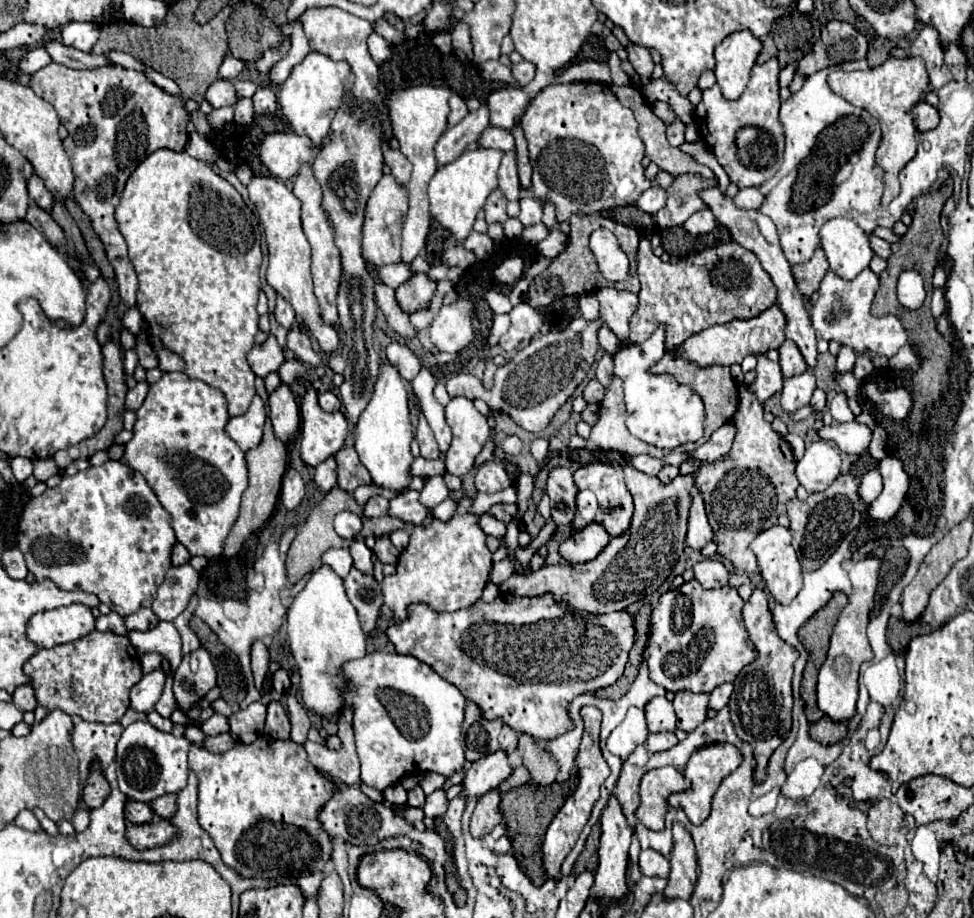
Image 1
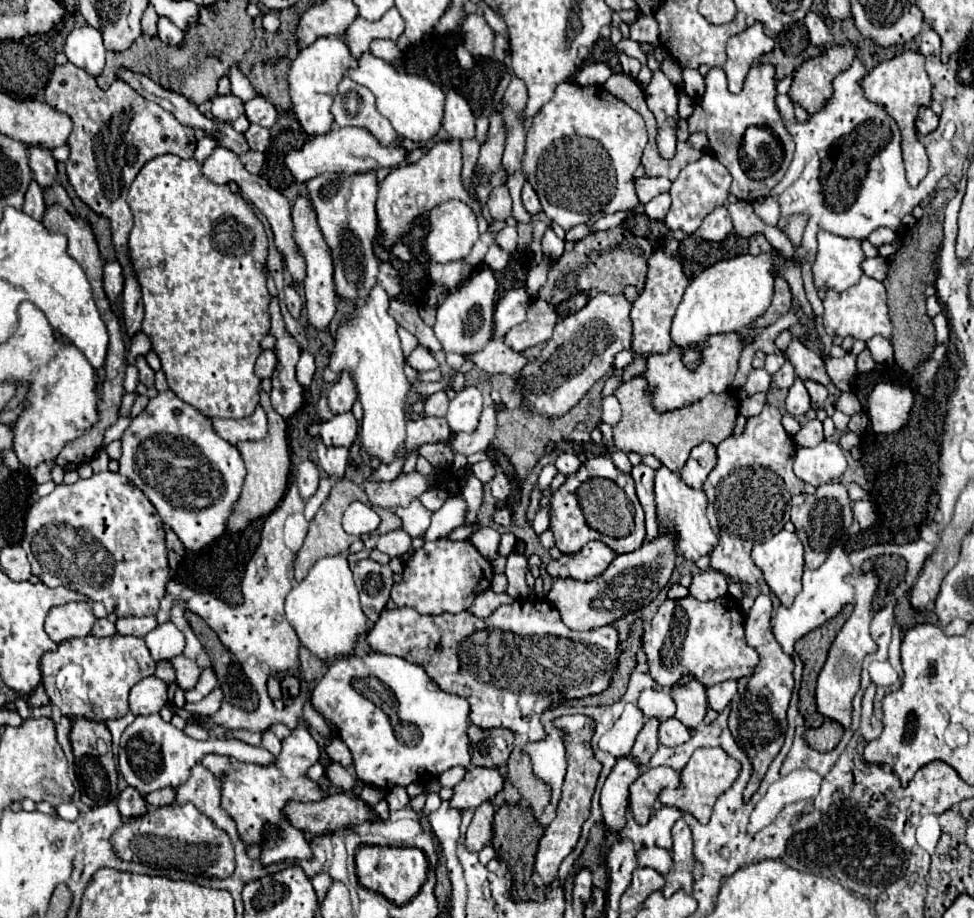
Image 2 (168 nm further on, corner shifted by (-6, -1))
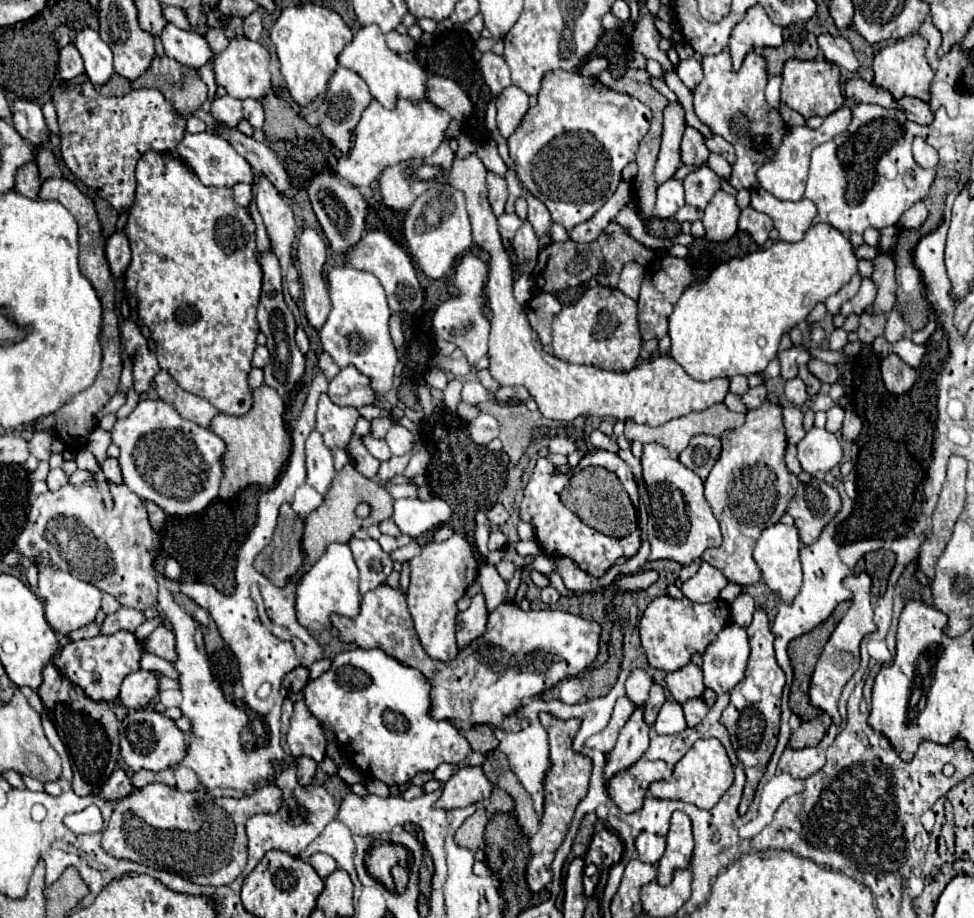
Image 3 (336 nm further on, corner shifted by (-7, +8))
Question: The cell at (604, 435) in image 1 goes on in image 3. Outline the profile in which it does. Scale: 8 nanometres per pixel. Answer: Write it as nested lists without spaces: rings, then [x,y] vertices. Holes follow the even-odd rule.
[[[717,403],[717,405],[713,405],[713,407],[709,407],[709,409],[701,411],[701,413],[689,413],[689,415],[685,415],[685,417],[671,419],[671,421],[659,425],[659,427],[637,425],[637,423],[633,423],[633,421],[627,421],[627,423],[625,423],[625,437],[627,437],[629,441],[641,441],[641,443],[651,443],[651,441],[655,441],[655,443],[667,447],[669,453],[671,453],[671,457],[677,459],[679,453],[689,445],[691,437],[701,435],[701,433],[703,433],[703,435],[721,437],[723,431],[727,431],[727,429],[735,429],[735,427],[741,427],[743,423],[745,423],[745,413],[733,413],[733,411],[729,411],[723,403]]]

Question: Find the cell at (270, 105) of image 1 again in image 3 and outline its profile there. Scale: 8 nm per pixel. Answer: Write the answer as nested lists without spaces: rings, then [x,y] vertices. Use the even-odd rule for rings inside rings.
[[[245,99],[243,101],[243,117],[251,123],[253,129],[261,129],[265,115],[263,115],[263,105],[257,99]]]

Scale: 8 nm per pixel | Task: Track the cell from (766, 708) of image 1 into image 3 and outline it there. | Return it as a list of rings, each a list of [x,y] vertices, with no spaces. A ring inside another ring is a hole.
[[[757,609],[753,615],[753,623],[747,627],[749,635],[749,645],[751,645],[751,655],[749,655],[749,665],[745,669],[745,679],[731,689],[731,701],[727,709],[721,715],[721,723],[727,727],[733,749],[743,763],[743,771],[747,775],[745,781],[745,791],[743,799],[739,803],[739,813],[745,815],[747,807],[753,801],[755,789],[759,779],[765,773],[765,767],[773,755],[773,749],[777,745],[777,735],[779,735],[779,701],[781,701],[781,691],[785,685],[785,673],[775,661],[775,651],[773,651],[773,639],[775,635],[769,629],[767,615]]]

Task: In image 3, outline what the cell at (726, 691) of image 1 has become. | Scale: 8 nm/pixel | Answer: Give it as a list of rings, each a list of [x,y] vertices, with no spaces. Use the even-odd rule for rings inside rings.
[[[727,625],[703,653],[705,687],[717,695],[731,691],[745,673],[749,659],[747,631],[739,625]]]

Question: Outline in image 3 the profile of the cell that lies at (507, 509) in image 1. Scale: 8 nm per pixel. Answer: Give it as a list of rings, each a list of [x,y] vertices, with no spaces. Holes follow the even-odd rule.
[[[497,503],[497,505],[493,505],[493,507],[487,511],[487,519],[489,519],[493,525],[501,527],[501,525],[505,525],[505,521],[509,519],[509,511],[507,511],[501,503]]]

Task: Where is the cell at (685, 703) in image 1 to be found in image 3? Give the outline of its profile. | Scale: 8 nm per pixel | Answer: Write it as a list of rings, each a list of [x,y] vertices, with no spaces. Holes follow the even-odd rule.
[[[687,663],[683,669],[667,673],[665,681],[667,681],[667,689],[679,703],[685,703],[687,699],[701,697],[705,691],[703,673],[695,663]]]

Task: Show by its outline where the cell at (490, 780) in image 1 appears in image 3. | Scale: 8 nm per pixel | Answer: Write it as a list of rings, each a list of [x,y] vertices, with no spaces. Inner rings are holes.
[[[461,767],[443,785],[443,795],[437,799],[435,807],[451,811],[467,807],[471,803],[481,803],[491,795],[491,783],[483,775],[481,767]]]

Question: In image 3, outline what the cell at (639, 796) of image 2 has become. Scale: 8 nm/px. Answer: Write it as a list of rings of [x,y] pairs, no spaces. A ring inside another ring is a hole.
[[[635,761],[631,767],[619,771],[607,781],[609,799],[623,811],[639,811],[645,791],[653,781],[671,779],[671,769],[665,761]]]

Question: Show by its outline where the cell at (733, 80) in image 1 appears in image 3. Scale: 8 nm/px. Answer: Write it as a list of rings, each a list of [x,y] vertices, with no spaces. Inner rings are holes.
[[[761,5],[749,7],[743,21],[739,21],[729,39],[729,51],[733,57],[733,69],[741,67],[743,57],[753,49],[779,47],[783,43],[783,27],[771,23]]]

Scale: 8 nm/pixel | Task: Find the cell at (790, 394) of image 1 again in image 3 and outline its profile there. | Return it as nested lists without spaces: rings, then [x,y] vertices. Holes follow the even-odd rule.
[[[795,377],[795,379],[789,379],[785,383],[785,397],[787,401],[791,401],[793,405],[803,405],[805,399],[807,399],[807,389],[805,389],[805,383]]]

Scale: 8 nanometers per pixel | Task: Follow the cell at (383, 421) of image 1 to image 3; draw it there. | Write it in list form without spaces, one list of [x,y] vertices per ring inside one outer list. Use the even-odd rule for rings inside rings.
[[[347,265],[333,267],[327,273],[327,285],[331,297],[331,313],[319,331],[321,345],[335,363],[353,363],[361,373],[369,375],[377,399],[383,399],[383,395],[393,387],[397,365],[397,351],[387,325],[391,311],[383,287],[375,275],[351,269]]]

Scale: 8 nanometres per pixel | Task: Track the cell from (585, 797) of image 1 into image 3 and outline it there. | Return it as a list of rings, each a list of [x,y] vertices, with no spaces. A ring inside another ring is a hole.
[[[539,713],[539,721],[547,729],[547,735],[549,735],[551,769],[547,771],[547,777],[543,781],[545,801],[543,801],[543,815],[541,815],[539,831],[529,839],[531,857],[529,857],[529,863],[527,863],[527,887],[533,893],[539,893],[551,881],[551,861],[555,857],[557,847],[563,843],[563,837],[569,829],[575,807],[587,795],[589,777],[591,777],[591,759],[585,757],[585,755],[579,755],[571,749],[571,741],[573,741],[575,733],[579,731],[579,719],[561,721],[561,719],[555,719],[553,715],[549,715],[549,713]]]

